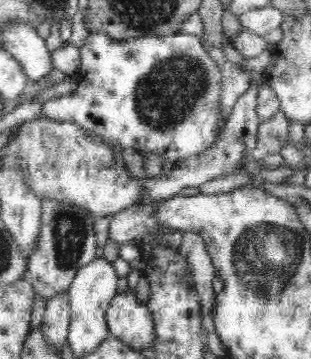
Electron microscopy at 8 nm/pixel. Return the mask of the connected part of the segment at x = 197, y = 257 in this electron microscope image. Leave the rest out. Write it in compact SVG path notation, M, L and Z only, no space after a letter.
M191 231L182 232L182 243L179 245L179 250L182 257L186 257L186 261L192 267L192 277L194 277L194 286L198 293L199 306L203 311L201 325L208 331L214 331L211 306L215 307L216 295L213 291L212 280L217 277L216 268L212 264L212 258L206 250L202 236Z

